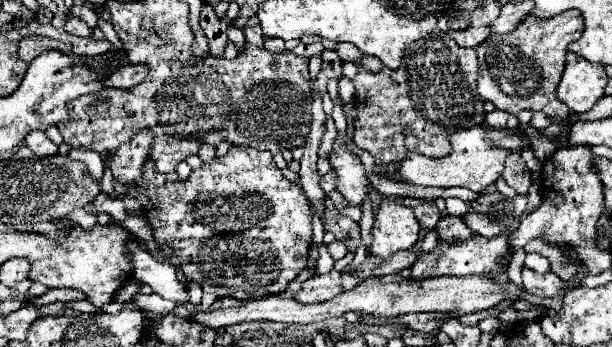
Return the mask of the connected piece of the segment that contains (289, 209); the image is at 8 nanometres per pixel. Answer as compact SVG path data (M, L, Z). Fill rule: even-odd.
M231 146L223 158L203 162L187 180L179 180L177 172L161 174L151 160L143 164L143 176L137 184L123 184L115 180L111 198L131 196L141 202L145 218L153 228L153 238L161 246L175 248L179 268L183 274L201 284L203 292L217 296L235 296L237 300L255 300L279 294L287 284L307 266L311 248L311 210L303 190L285 180L281 170L273 164L271 152L261 152L247 146Z

